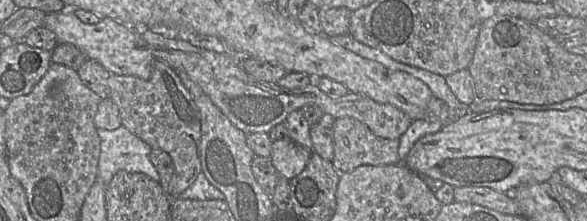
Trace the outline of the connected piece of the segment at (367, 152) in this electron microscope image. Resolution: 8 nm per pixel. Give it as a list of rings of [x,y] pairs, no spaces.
[[[338,117],[332,123],[334,155],[331,161],[339,173],[349,172],[361,165],[395,165],[400,163],[398,155],[399,139],[385,139],[374,135],[370,129],[353,117]]]

